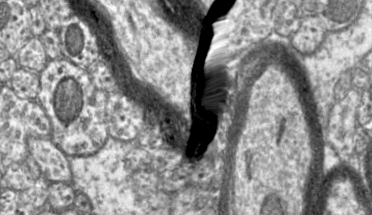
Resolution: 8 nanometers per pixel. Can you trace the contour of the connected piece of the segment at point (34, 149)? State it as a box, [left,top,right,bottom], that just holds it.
[27,136,71,183]

